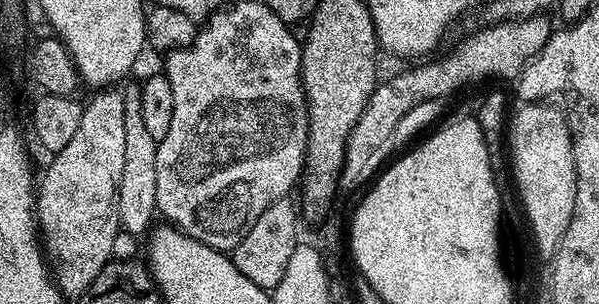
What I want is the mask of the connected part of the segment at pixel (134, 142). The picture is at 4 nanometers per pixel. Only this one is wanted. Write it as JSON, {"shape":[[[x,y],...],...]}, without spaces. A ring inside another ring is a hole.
{"shape":[[[134,84],[123,91],[124,119],[126,120],[126,164],[122,164],[122,180],[118,184],[118,220],[125,235],[143,235],[149,229],[152,217],[157,217],[156,208],[156,143],[157,138],[146,132],[142,121],[142,104],[140,103],[140,86]],[[145,229],[145,230],[144,230]],[[144,230],[144,231],[143,231]]]}

